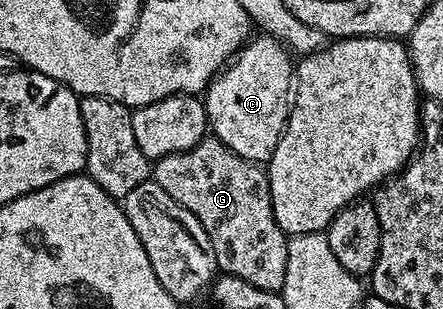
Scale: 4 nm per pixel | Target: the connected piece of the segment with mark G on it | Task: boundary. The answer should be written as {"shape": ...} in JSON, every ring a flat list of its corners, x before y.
{"shape":[[204,137,193,149,154,160,153,181,201,221,222,274,249,281,257,289,282,292,289,237,273,217,269,181,260,164,233,153,217,138]]}

